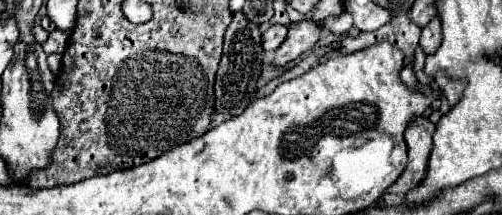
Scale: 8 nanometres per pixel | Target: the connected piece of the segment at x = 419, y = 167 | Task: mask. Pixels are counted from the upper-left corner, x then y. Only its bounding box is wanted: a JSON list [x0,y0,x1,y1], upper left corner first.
[388,117,434,193]

